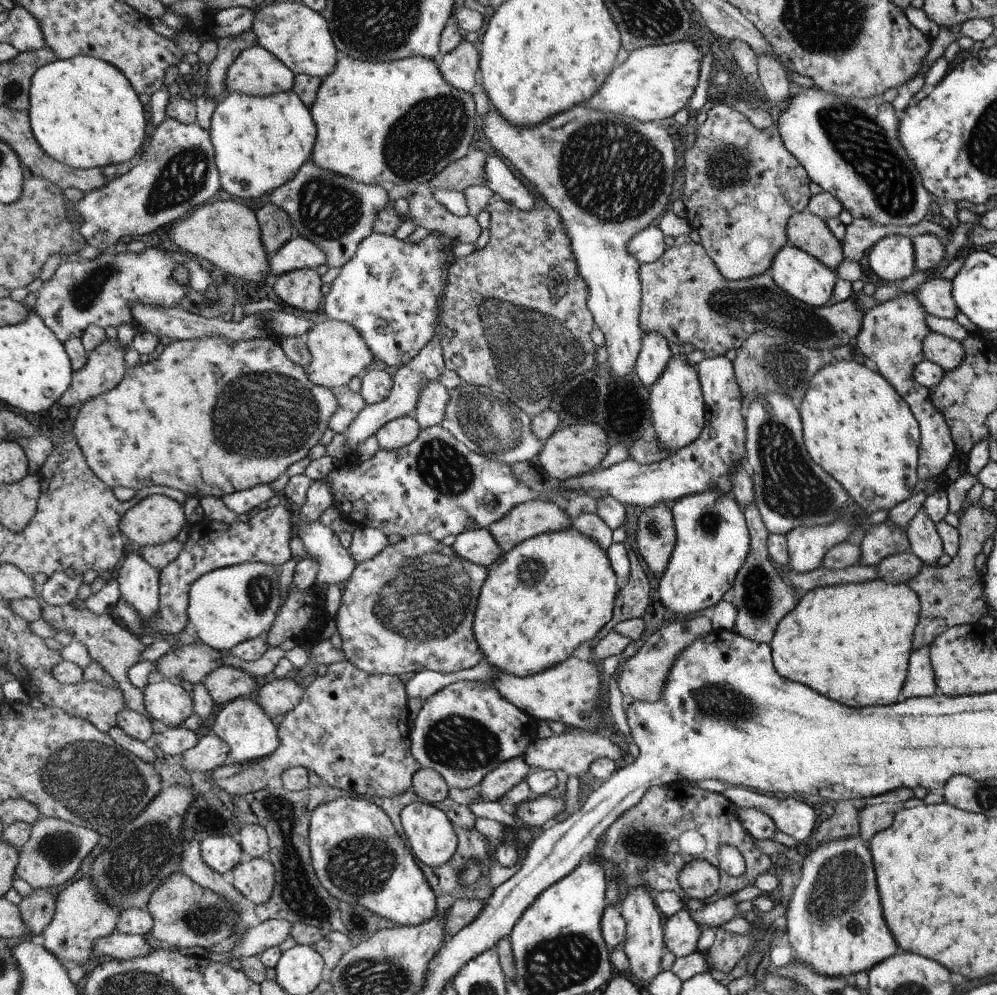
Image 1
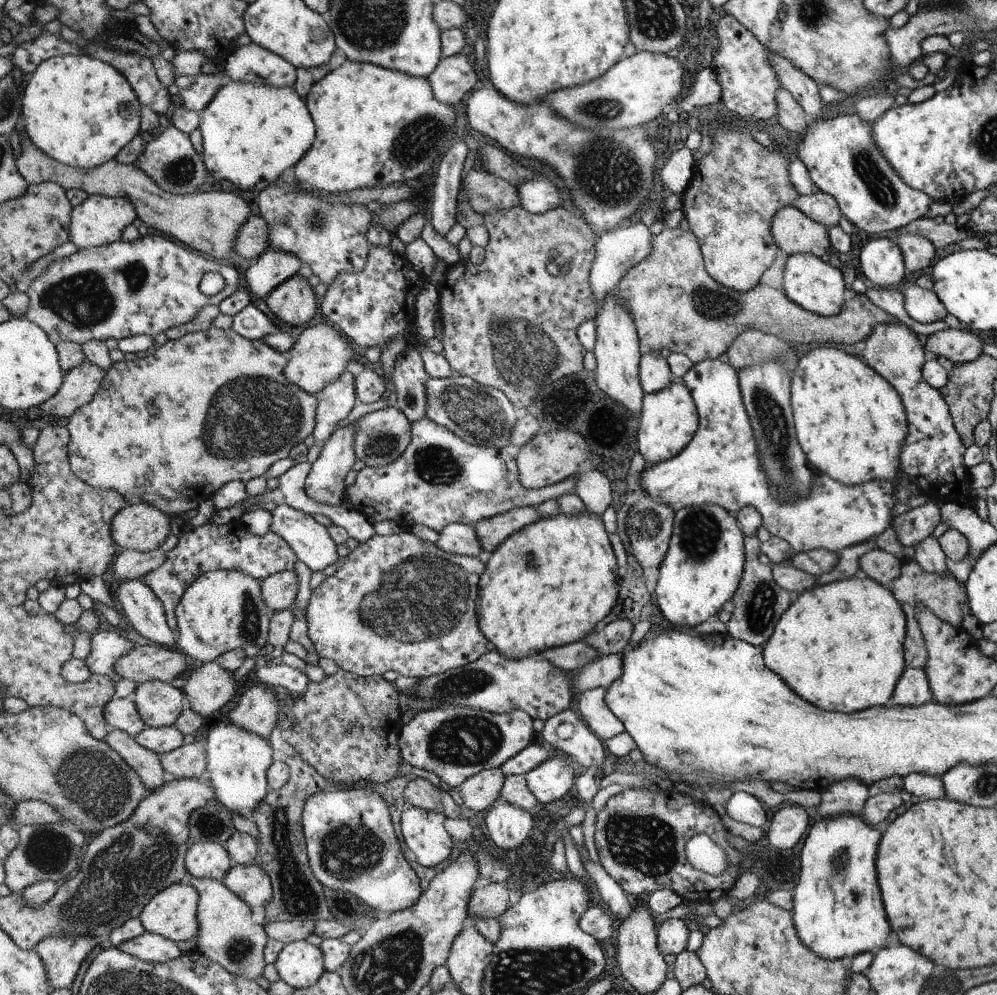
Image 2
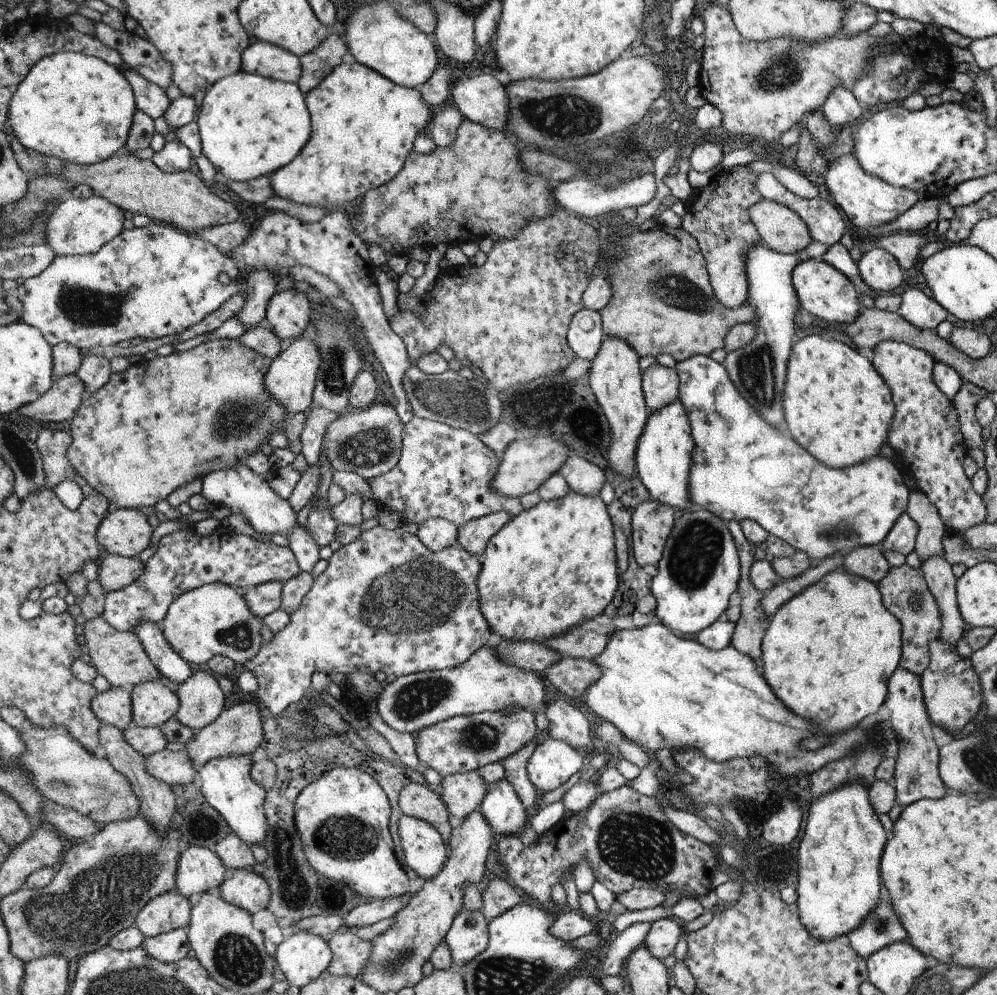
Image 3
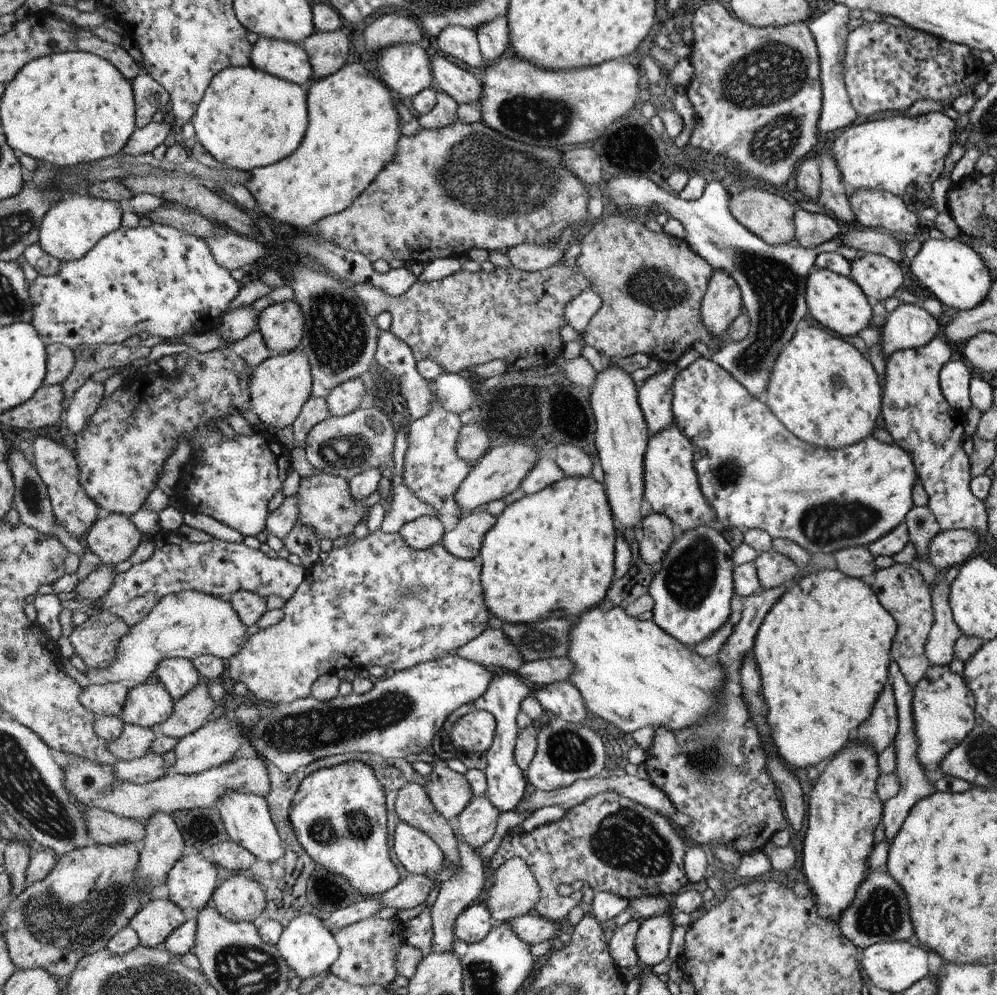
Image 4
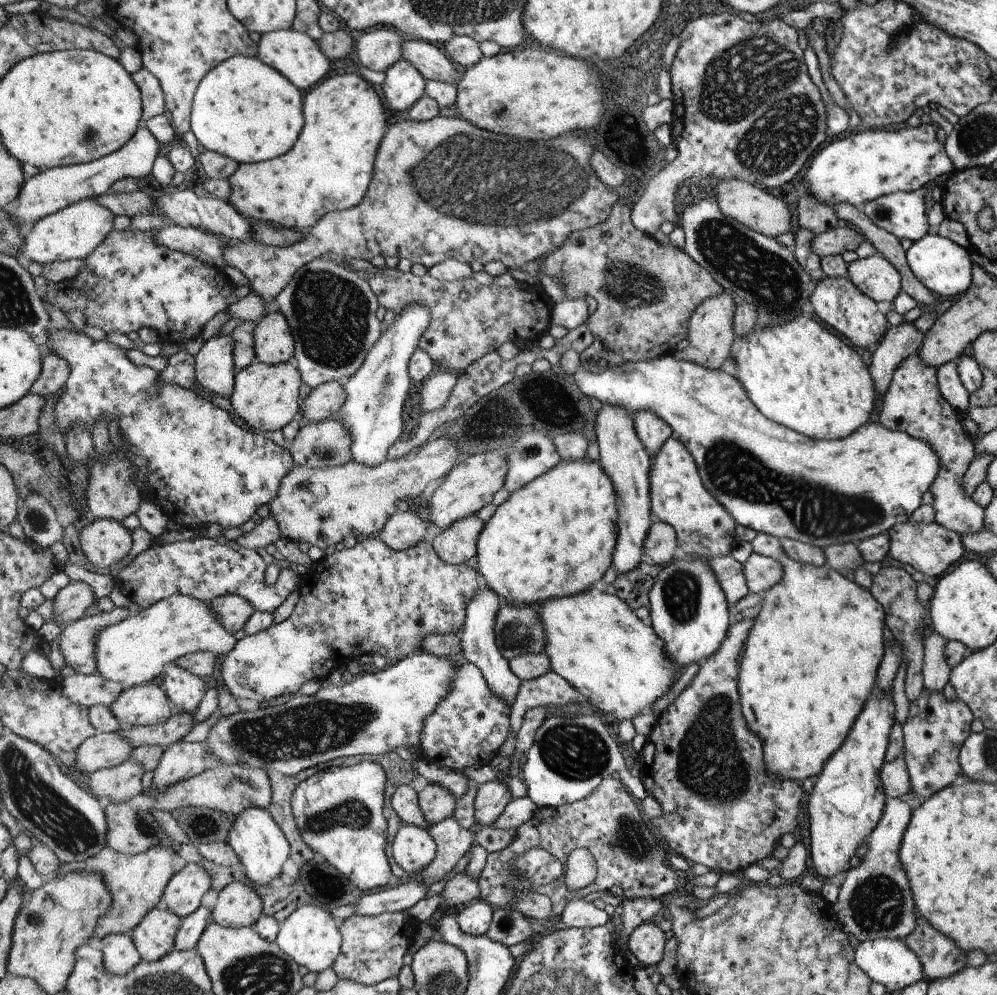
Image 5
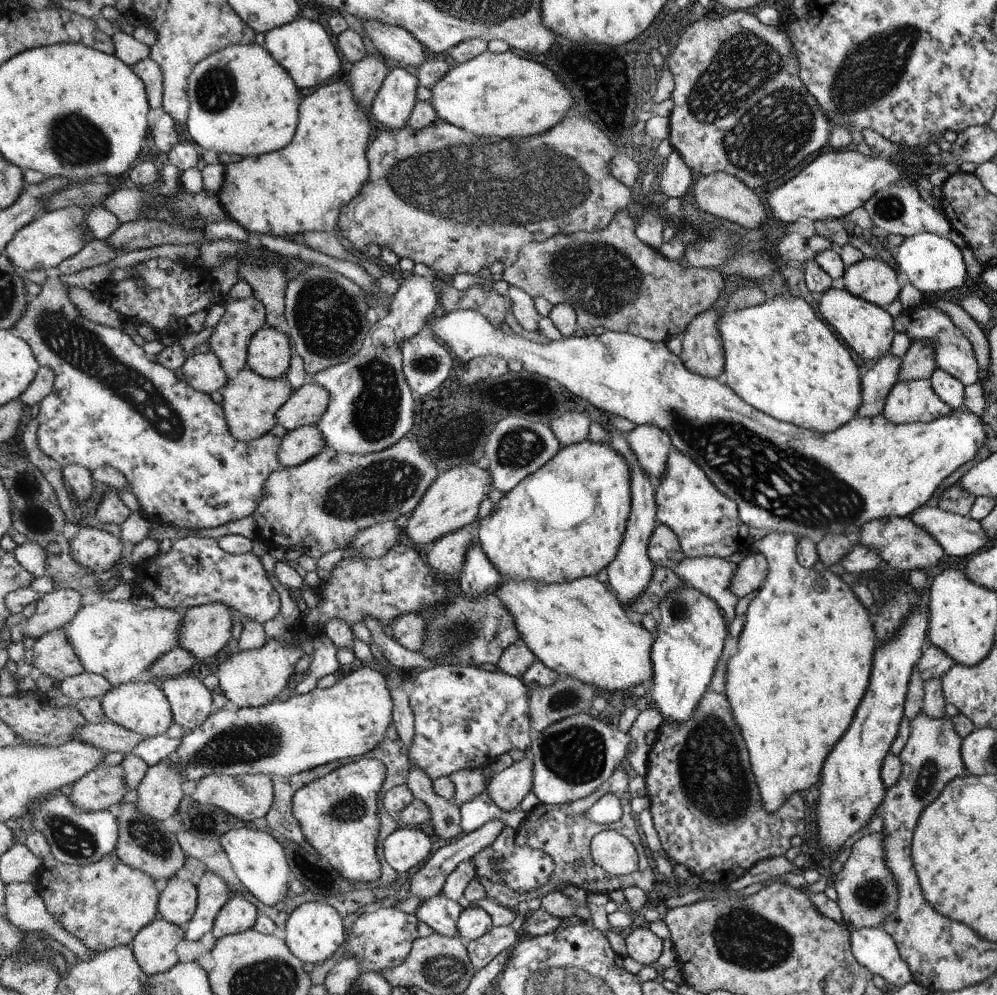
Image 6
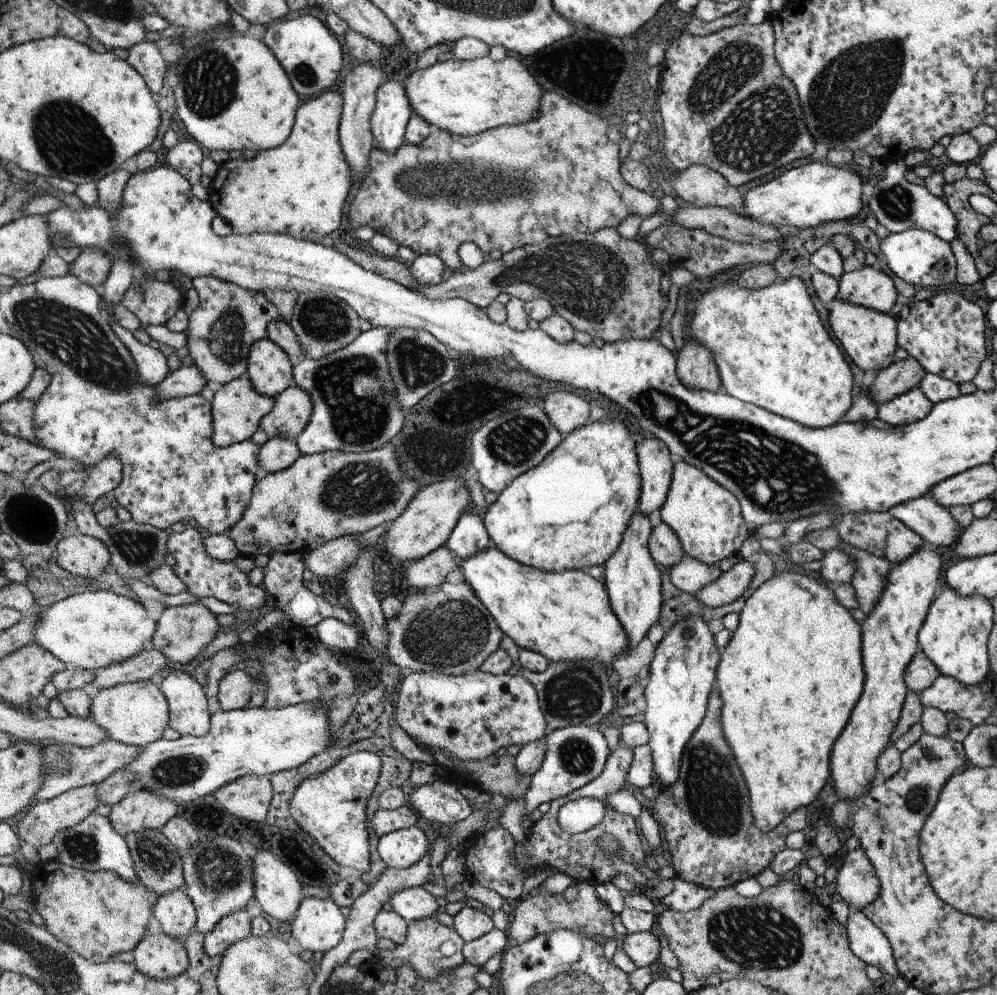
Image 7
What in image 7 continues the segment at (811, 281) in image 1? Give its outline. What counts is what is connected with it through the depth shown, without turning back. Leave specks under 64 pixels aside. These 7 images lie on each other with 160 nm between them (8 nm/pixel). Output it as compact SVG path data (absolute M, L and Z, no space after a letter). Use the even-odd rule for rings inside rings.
M836 298L828 320L841 347L858 368L882 371L894 362L894 352L899 344L896 344L896 320L892 316Z

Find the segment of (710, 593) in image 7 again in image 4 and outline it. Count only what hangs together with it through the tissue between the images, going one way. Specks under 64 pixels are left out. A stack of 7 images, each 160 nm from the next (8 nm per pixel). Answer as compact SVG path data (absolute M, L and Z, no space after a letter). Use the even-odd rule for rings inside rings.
M773 548L759 554L754 560L762 589L784 585L799 574L797 564Z

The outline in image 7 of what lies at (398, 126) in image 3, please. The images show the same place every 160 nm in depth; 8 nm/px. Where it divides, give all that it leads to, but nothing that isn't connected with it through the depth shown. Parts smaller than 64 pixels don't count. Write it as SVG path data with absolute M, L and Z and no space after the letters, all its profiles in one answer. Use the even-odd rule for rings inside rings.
M324 91L300 105L296 124L291 135L279 147L257 152L246 159L232 159L219 165L207 191L209 201L215 204L221 216L236 235L252 233L280 233L297 239L322 242L324 236L332 234L342 224L342 206L353 188L351 165L338 140L338 124L343 112L342 97L338 92Z

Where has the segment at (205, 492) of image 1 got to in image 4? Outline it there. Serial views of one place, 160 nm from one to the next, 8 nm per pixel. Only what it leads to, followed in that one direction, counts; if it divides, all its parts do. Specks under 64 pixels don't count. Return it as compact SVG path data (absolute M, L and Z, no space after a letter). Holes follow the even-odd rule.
M224 347L219 349L214 349L205 353L200 353L195 351L189 357L189 363L183 368L178 368L177 377L170 376L164 370L158 371L156 373L139 373L134 377L130 376L126 382L124 382L120 387L118 387L110 396L103 397L100 401L100 406L89 416L87 425L84 427L84 430L81 430L76 435L76 449L75 449L75 459L78 461L79 465L79 481L83 485L83 489L88 493L88 496L92 497L92 500L96 501L96 504L99 505L100 511L102 514L118 513L123 515L132 516L140 510L148 494L154 490L154 487L157 487L156 482L160 479L162 468L164 468L164 463L166 459L170 457L175 451L178 440L185 438L187 442L190 442L195 437L195 433L201 428L208 426L214 418L223 418L226 419L232 414L240 413L241 408L249 409L250 406L250 382L251 378L255 374L255 366L248 364L248 361L245 361L243 357L237 355L234 350L230 347Z

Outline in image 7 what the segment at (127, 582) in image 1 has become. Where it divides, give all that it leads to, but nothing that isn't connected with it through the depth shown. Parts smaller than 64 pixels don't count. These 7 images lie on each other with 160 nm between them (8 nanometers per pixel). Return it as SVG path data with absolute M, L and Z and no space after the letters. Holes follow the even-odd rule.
M173 668L170 676L164 675L160 688L171 705L172 728L181 736L201 737L211 730L204 688L190 673L176 672Z

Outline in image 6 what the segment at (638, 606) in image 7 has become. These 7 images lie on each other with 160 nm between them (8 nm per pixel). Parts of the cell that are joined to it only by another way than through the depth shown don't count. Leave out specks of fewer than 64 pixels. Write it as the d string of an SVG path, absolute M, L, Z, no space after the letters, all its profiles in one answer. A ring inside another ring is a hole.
M612 428L612 432L608 432L610 446L614 450L618 450L626 460L630 462L632 472L631 476L631 516L627 522L627 530L623 539L623 544L619 548L619 554L607 566L607 575L609 576L608 586L618 596L620 604L624 608L629 609L629 604L640 596L644 589L648 586L652 573L656 564L652 562L650 553L648 553L648 540L651 540L652 534L656 528L656 512L657 502L654 502L654 490L652 484L648 480L647 472L641 467L637 456L634 454L631 445L627 441L624 433L616 428Z

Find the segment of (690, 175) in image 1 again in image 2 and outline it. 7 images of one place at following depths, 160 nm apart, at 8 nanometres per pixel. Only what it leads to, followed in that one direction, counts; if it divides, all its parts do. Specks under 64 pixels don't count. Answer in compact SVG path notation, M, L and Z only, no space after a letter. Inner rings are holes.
M715 126L708 134L711 139L710 152L695 162L693 180L690 180L682 194L681 209L690 230L702 246L707 271L720 284L743 293L754 288L762 274L776 260L779 245L775 243L771 232L772 219L781 208L790 206L800 194L789 180L790 163L780 146L774 144L775 150L772 151L772 146L763 146L752 138L750 132L740 132L736 128Z

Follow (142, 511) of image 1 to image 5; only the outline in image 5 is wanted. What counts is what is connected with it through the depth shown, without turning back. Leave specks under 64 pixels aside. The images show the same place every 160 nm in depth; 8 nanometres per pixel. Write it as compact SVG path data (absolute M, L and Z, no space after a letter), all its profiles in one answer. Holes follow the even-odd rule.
M95 519L79 532L80 546L90 564L108 571L132 550L133 538L118 519Z

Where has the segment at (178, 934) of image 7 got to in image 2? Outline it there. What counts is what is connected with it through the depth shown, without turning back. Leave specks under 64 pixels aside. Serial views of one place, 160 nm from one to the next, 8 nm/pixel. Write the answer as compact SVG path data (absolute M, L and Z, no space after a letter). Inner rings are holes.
M196 842L186 856L188 872L196 878L224 880L232 860L227 848L216 842Z

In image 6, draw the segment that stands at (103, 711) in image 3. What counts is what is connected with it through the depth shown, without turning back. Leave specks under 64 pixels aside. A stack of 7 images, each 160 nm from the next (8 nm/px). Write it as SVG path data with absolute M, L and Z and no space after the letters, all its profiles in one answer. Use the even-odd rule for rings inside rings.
M86 670L70 679L64 679L59 687L62 694L75 704L83 698L102 698L111 688L111 681L107 678Z

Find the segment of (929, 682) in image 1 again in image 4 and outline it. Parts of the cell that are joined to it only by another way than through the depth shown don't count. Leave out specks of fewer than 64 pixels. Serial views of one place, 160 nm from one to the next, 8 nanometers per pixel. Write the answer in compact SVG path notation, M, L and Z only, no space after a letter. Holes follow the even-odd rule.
M892 663L890 666L892 680L891 685L894 689L895 704L897 706L897 712L899 717L899 728L898 732L893 740L895 750L896 750L896 766L895 775L899 778L899 783L901 787L899 788L899 793L887 800L884 803L884 828L885 837L891 840L898 834L901 824L905 821L908 816L910 809L923 798L928 795L934 794L934 782L935 778L928 775L925 768L922 766L921 760L917 753L919 748L919 738L915 733L915 718L913 716L913 688L906 682L904 675L900 672L899 666L896 663Z

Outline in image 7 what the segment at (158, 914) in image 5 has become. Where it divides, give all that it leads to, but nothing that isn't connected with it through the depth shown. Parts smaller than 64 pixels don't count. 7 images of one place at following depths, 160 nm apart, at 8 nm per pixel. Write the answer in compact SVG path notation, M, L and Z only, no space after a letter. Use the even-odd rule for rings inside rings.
M155 928L134 948L136 968L153 979L169 979L182 974L188 966L186 948L164 931Z

